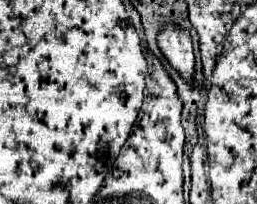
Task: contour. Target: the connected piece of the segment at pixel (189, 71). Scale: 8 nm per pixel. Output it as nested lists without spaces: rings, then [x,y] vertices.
[[[165,26],[159,34],[159,48],[169,60],[169,64],[181,74],[181,78],[189,84],[193,84],[195,76],[195,58],[191,48],[191,36],[187,30]]]

